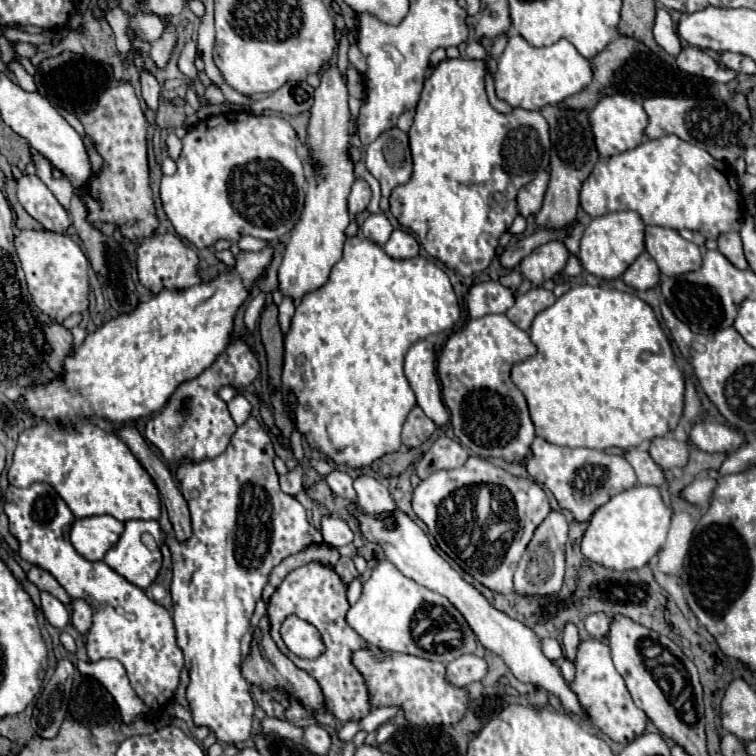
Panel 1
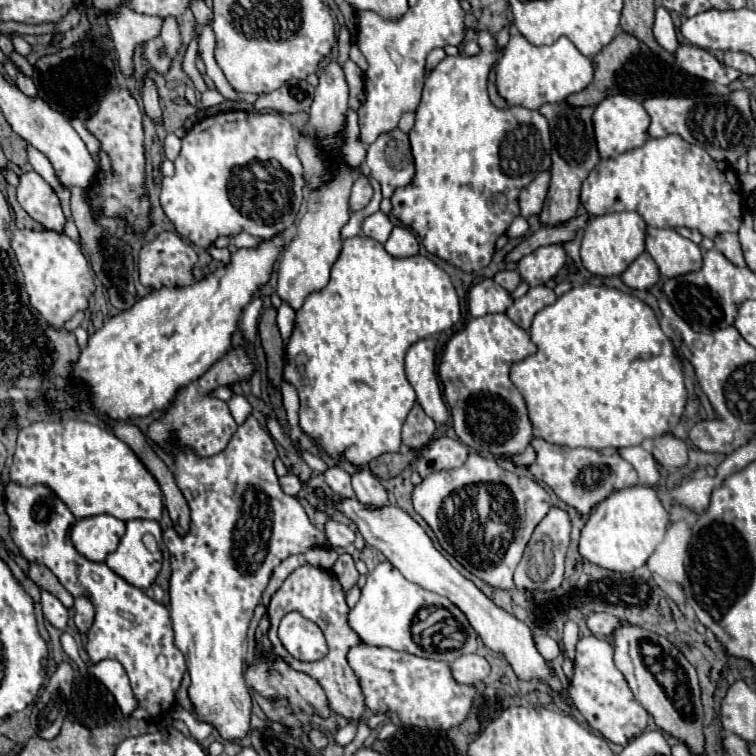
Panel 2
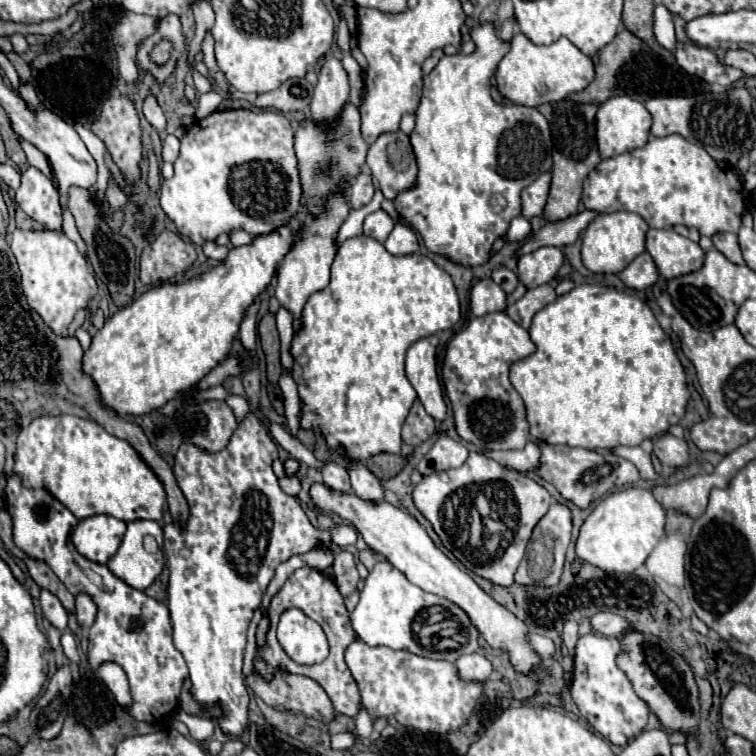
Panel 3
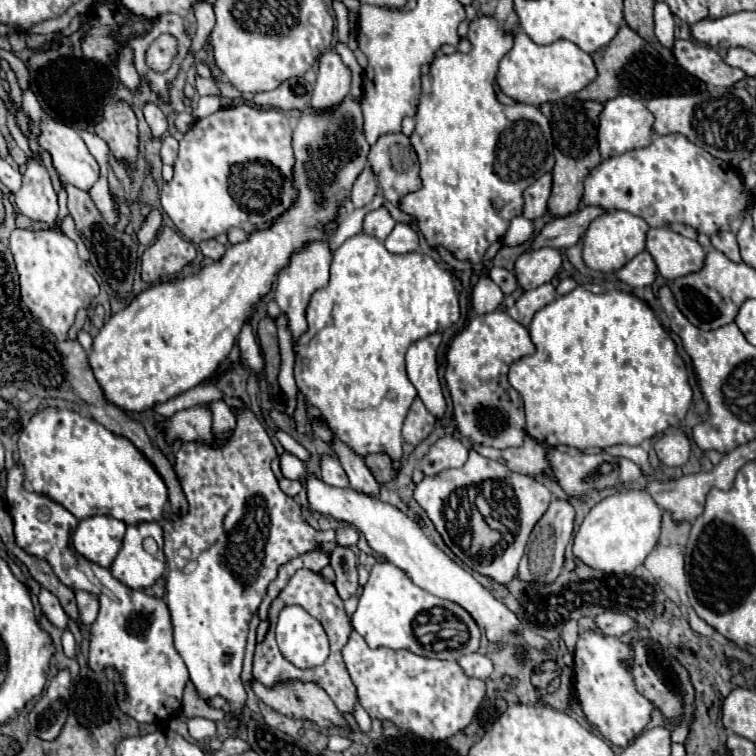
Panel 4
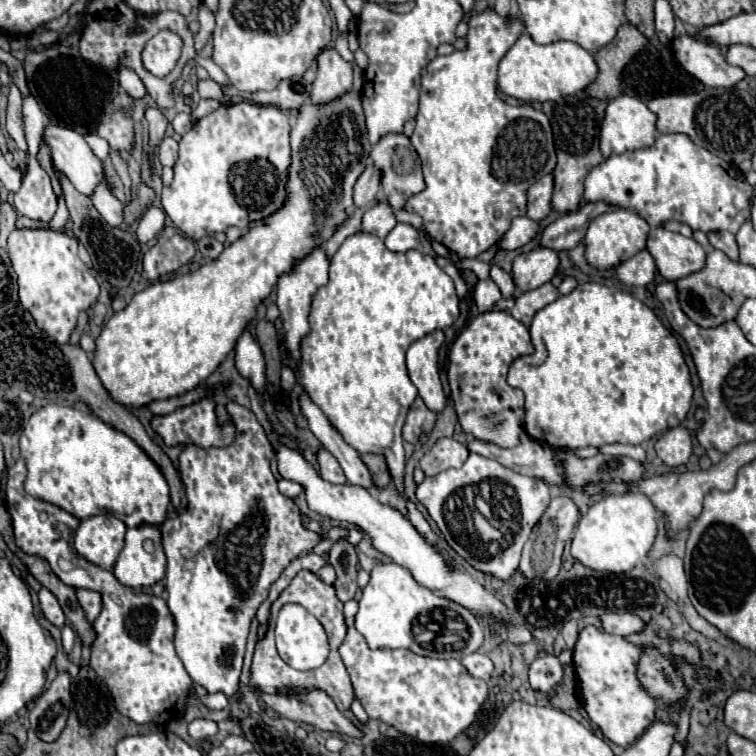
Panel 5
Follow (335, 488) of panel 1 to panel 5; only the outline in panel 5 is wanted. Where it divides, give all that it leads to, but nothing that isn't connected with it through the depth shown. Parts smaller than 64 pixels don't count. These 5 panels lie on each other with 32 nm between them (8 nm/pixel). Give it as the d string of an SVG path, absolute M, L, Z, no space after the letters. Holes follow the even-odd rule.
M324 448L318 450L318 468L320 476L332 484L346 484L346 476L338 464L338 460Z

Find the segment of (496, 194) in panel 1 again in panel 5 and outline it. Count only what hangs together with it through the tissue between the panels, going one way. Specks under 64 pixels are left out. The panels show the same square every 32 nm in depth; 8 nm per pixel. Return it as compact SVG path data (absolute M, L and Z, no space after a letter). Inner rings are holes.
M486 8L468 20L466 50L456 50L450 56L436 56L426 66L426 74L422 76L420 110L410 140L422 160L426 190L412 196L406 204L406 210L422 214L424 228L430 238L444 244L460 258L476 258L500 242L510 228L510 222L516 216L526 214L528 188L536 184L540 176L550 174L556 166L554 138L546 114L530 106L510 106L498 96L498 62L522 32L522 20L510 20L498 16L492 8Z

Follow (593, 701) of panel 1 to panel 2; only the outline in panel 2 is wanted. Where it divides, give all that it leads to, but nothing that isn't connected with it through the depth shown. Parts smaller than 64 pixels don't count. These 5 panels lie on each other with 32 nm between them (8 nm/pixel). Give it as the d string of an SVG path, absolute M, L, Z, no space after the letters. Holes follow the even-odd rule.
M586 636L578 640L576 658L574 658L574 676L568 688L574 706L586 718L586 722L598 730L606 740L626 746L630 740L640 736L646 728L648 712L644 706L632 696L628 682L622 672L614 666L614 648L612 638Z

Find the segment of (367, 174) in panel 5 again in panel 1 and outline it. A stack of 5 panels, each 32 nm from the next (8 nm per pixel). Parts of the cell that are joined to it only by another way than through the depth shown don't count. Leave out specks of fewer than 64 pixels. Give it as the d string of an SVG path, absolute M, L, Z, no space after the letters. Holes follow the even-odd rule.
M356 178L354 186L352 186L352 192L350 192L350 198L348 198L348 210L350 210L350 216L356 216L356 214L362 214L370 202L370 196L372 196L372 190L368 186L366 180L360 180Z

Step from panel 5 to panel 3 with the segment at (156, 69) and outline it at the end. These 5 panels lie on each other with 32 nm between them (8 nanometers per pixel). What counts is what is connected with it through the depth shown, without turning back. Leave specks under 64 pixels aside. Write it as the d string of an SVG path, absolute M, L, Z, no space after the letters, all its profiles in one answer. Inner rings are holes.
M162 39L150 52L150 60L156 66L164 66L172 56L172 44L167 39Z

